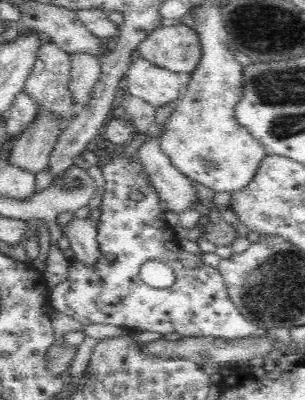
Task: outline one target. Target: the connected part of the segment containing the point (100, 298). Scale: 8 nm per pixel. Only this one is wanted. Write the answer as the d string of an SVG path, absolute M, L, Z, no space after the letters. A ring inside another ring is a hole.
M124 157L109 159L102 168L105 176L105 193L102 198L102 215L98 222L97 238L101 250L98 268L86 268L82 262L72 260L68 267L68 278L57 286L50 295L52 308L72 316L82 325L100 323L124 326L127 331L140 328L144 331L159 332L162 335L178 332L184 337L214 337L232 340L244 336L269 334L264 329L254 327L250 321L234 306L227 286L218 267L202 264L197 268L186 268L178 254L180 239L176 228L170 226L159 206L159 196L144 174L139 160L125 161ZM146 261L158 261L173 268L175 283L170 288L157 289L146 284L139 275L141 266Z

